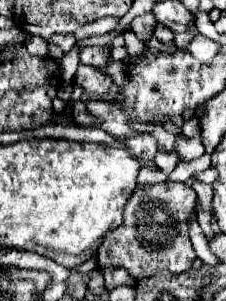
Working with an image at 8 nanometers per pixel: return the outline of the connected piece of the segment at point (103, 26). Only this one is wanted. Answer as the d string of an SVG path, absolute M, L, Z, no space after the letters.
M106 17L106 19L100 19L100 21L94 21L90 25L84 25L80 27L74 35L78 39L84 39L84 37L90 37L90 35L104 35L104 33L110 33L118 27L118 19L116 17Z

